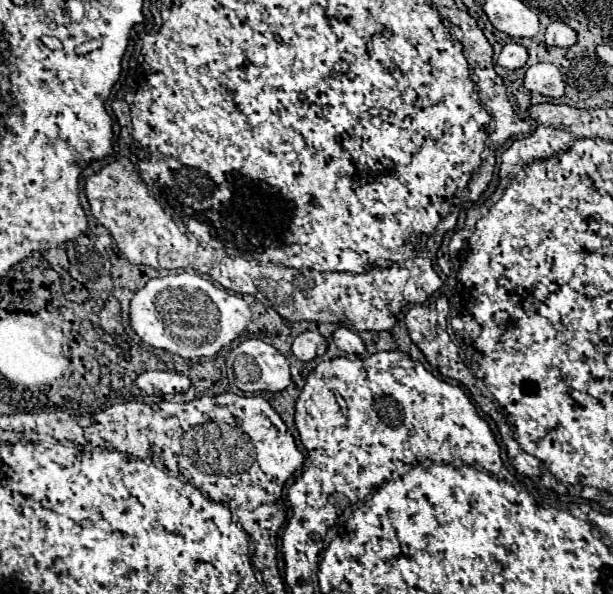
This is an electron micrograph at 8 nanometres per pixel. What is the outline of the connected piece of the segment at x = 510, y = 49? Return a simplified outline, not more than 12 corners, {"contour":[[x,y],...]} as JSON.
{"contour":[[510,42],[498,64],[506,70],[522,68],[528,60],[524,46]]}

